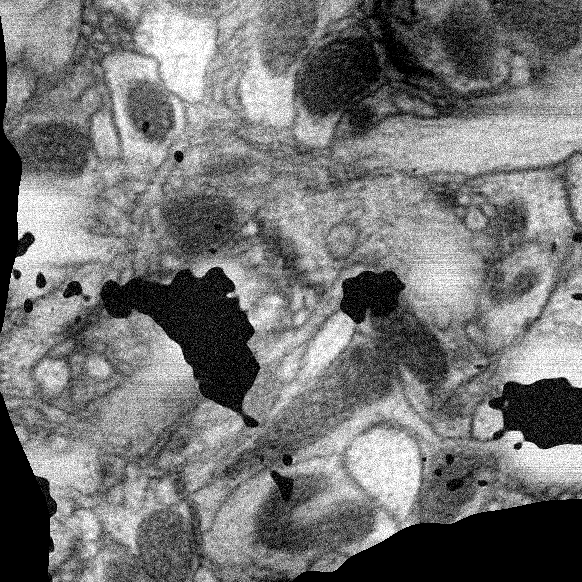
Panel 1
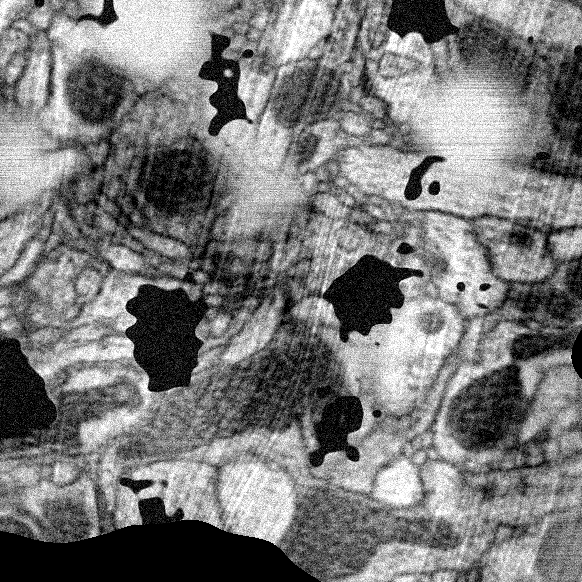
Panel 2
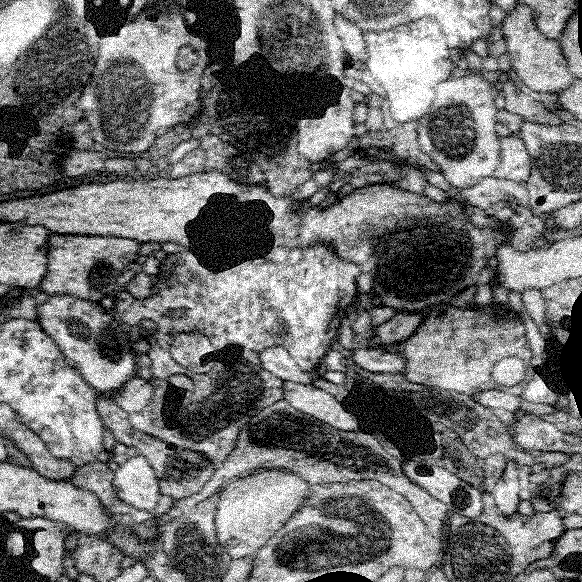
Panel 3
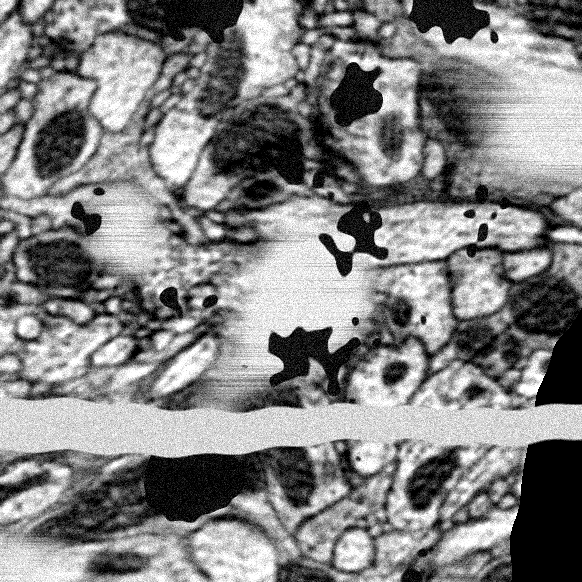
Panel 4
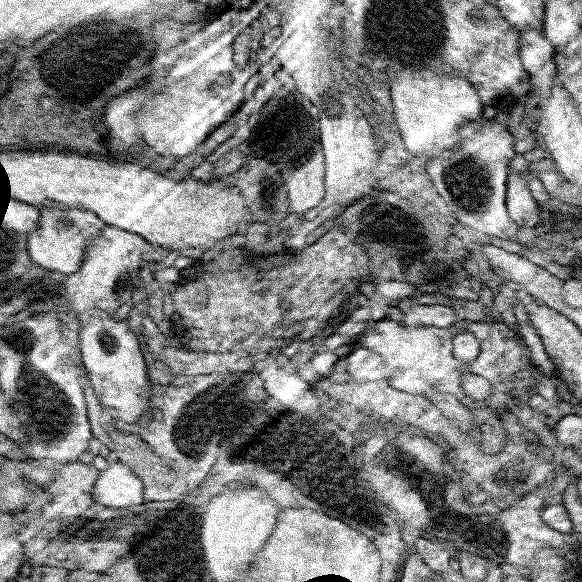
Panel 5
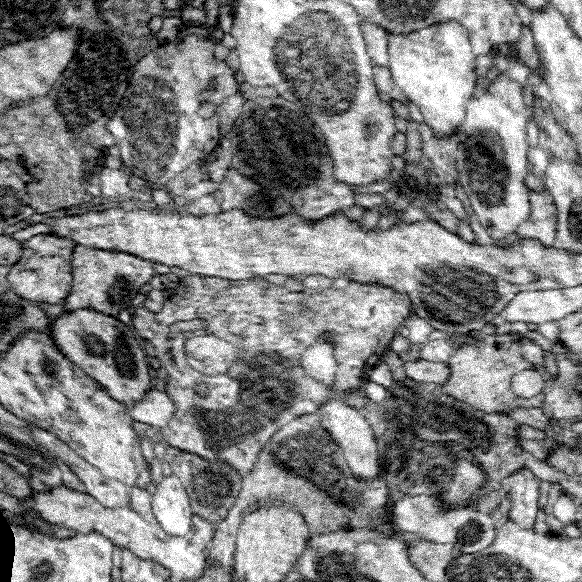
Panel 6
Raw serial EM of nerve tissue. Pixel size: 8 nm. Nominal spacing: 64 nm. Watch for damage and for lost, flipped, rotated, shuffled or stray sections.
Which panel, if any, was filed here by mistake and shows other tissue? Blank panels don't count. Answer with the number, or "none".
none

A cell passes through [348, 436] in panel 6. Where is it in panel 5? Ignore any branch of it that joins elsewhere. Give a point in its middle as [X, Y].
[283, 384]

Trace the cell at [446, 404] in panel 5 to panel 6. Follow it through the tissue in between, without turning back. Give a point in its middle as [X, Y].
[535, 418]

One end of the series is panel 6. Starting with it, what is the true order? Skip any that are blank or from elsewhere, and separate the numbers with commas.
6, 3, 1, 4, 5, 2

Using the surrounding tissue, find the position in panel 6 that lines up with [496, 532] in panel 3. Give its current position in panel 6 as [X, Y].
[515, 559]

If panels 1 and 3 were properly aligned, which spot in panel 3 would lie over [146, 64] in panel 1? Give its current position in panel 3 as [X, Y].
[447, 89]

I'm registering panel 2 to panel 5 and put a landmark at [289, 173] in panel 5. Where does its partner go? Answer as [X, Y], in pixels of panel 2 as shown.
[292, 132]

